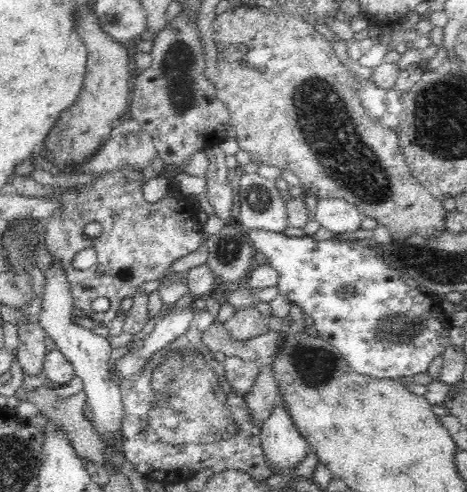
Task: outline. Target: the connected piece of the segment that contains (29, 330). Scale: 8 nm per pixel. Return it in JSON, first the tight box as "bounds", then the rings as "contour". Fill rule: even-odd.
{"bounds":[17,320,47,375],"contour":[[[38,320],[33,322],[20,322],[17,325],[17,332],[20,342],[17,348],[17,358],[23,373],[28,375],[42,375],[42,363],[47,354],[44,344],[45,332]]]}

